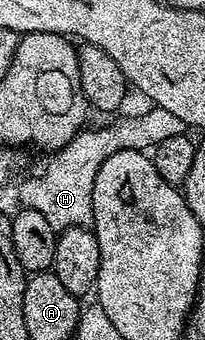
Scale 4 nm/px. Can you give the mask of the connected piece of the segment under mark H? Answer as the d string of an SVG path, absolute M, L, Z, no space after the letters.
M149 107L138 116L124 116L106 126L83 129L72 142L56 152L48 166L38 175L24 181L19 190L19 203L26 208L39 211L57 234L64 229L89 227L94 220L92 214L92 192L95 190L96 174L108 157L124 149L152 150L167 138L181 136L187 124L176 114L163 107Z

